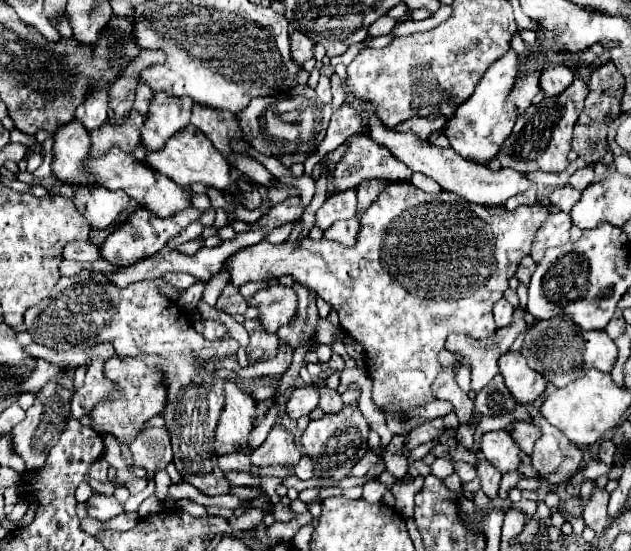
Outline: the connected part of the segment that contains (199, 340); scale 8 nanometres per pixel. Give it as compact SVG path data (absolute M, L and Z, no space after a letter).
M80 271L72 277L60 277L60 281L54 285L52 295L46 297L42 303L30 307L24 313L24 325L28 327L28 333L34 337L36 343L46 345L50 349L70 349L70 347L86 347L92 343L108 341L114 345L116 355L120 359L140 359L148 367L160 367L162 369L162 385L166 387L166 405L160 417L166 419L166 429L170 433L170 439L174 441L174 465L184 477L186 483L192 483L206 495L228 495L232 489L232 483L226 479L226 473L218 467L218 457L214 455L214 433L218 427L220 413L224 409L224 385L236 383L242 391L254 391L260 385L272 385L272 377L234 377L234 379L220 379L214 377L214 371L206 369L206 363L210 359L220 359L224 355L230 355L236 351L236 341L208 341L200 333L192 329L192 321L188 321L186 313L168 297L162 297L152 281L140 281L130 283L128 287L116 287L110 281L102 279L102 285L106 289L98 293L88 293L86 289L86 277L94 279L96 275Z

